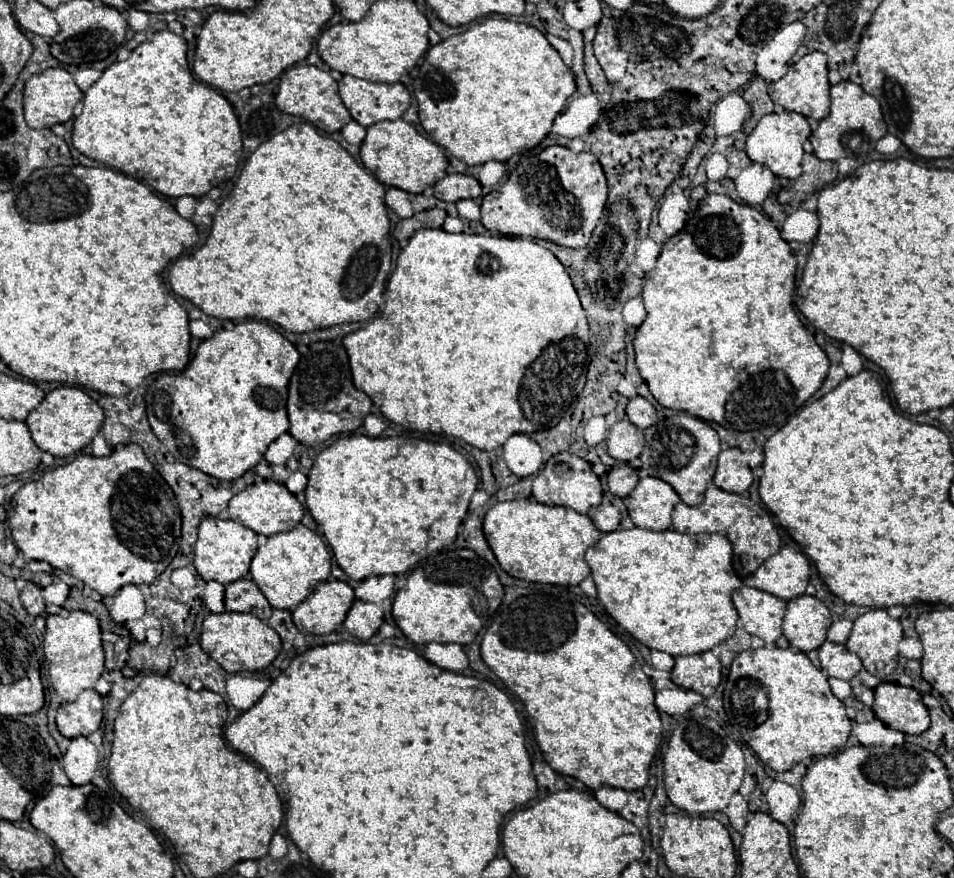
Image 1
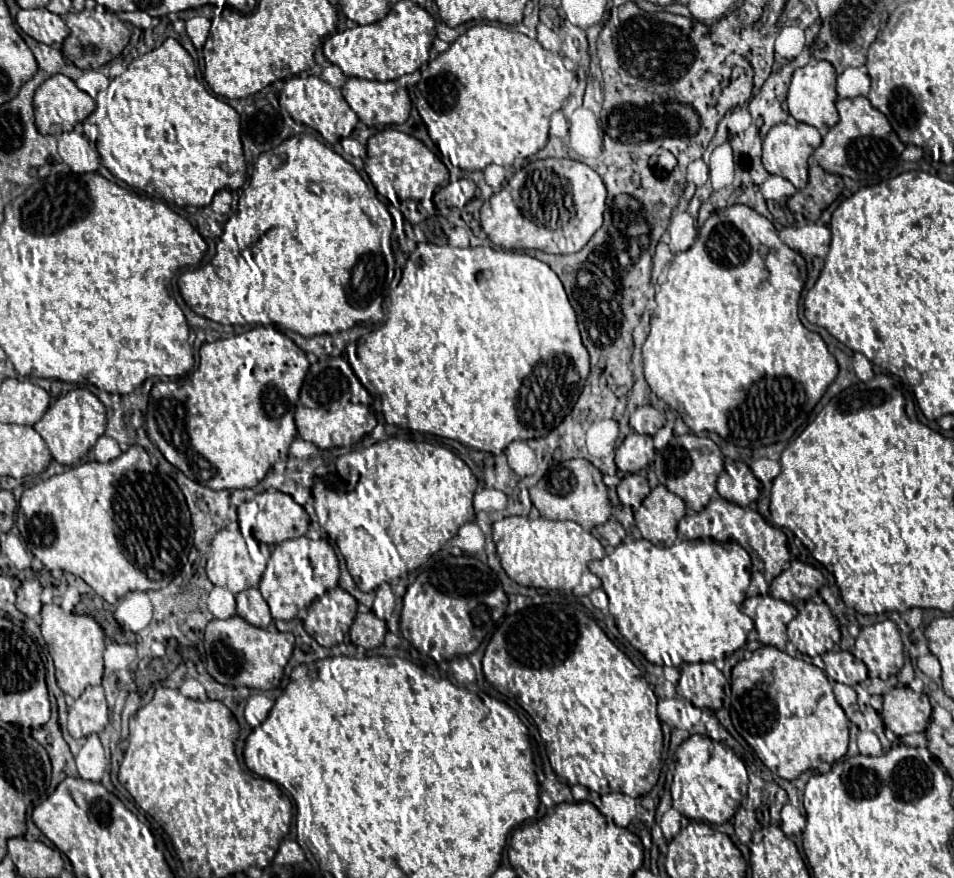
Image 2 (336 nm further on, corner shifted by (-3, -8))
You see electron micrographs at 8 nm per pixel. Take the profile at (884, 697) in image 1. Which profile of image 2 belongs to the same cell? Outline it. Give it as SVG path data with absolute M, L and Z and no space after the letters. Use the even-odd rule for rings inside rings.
M896 686L884 694L882 720L896 736L926 730L932 706L924 694L916 694L908 686Z

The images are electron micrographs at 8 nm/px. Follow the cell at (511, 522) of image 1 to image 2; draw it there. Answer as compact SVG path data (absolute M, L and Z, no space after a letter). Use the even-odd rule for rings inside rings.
M533 507L528 516L508 516L494 522L492 537L504 572L520 586L562 590L586 596L600 588L600 578L588 570L588 562L604 558L604 546L576 522L548 520Z

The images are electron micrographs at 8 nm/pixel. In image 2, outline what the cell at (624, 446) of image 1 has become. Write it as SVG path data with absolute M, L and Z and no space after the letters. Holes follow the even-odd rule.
M630 432L616 450L616 466L622 472L638 472L654 460L654 446L650 436Z

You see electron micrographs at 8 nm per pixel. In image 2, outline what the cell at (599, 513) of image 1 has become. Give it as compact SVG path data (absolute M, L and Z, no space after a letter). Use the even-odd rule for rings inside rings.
M608 520L606 524L600 524L600 526L596 526L594 528L594 534L598 536L598 538L604 538L606 540L606 544L608 546L618 546L620 542L622 542L622 538L626 536L626 532L624 532L624 528L622 528L622 524L620 522L616 522L616 520Z

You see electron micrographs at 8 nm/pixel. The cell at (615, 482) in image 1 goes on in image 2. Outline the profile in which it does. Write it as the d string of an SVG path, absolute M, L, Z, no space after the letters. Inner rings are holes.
M626 474L620 484L618 484L618 498L624 506L640 506L642 500L650 494L650 486L646 482L646 478L642 478L640 474Z

